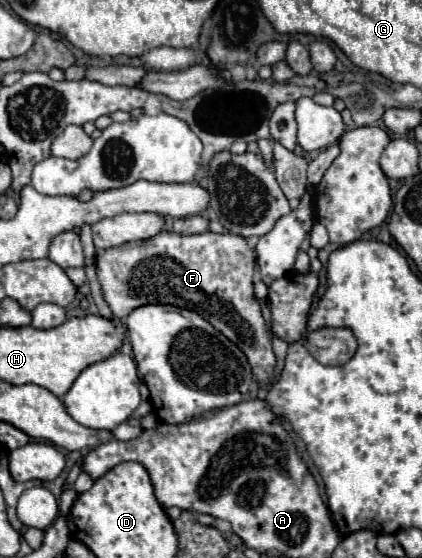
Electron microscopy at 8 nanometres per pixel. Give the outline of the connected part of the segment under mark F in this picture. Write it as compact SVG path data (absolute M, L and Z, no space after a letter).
M162 231L162 235L154 239L124 243L102 251L96 261L96 275L104 299L118 319L128 317L142 305L156 303L198 313L242 349L258 385L264 387L274 375L276 355L272 351L266 321L260 313L260 303L252 289L254 263L254 251L246 245L244 237L212 231L202 235L174 235L172 231Z

